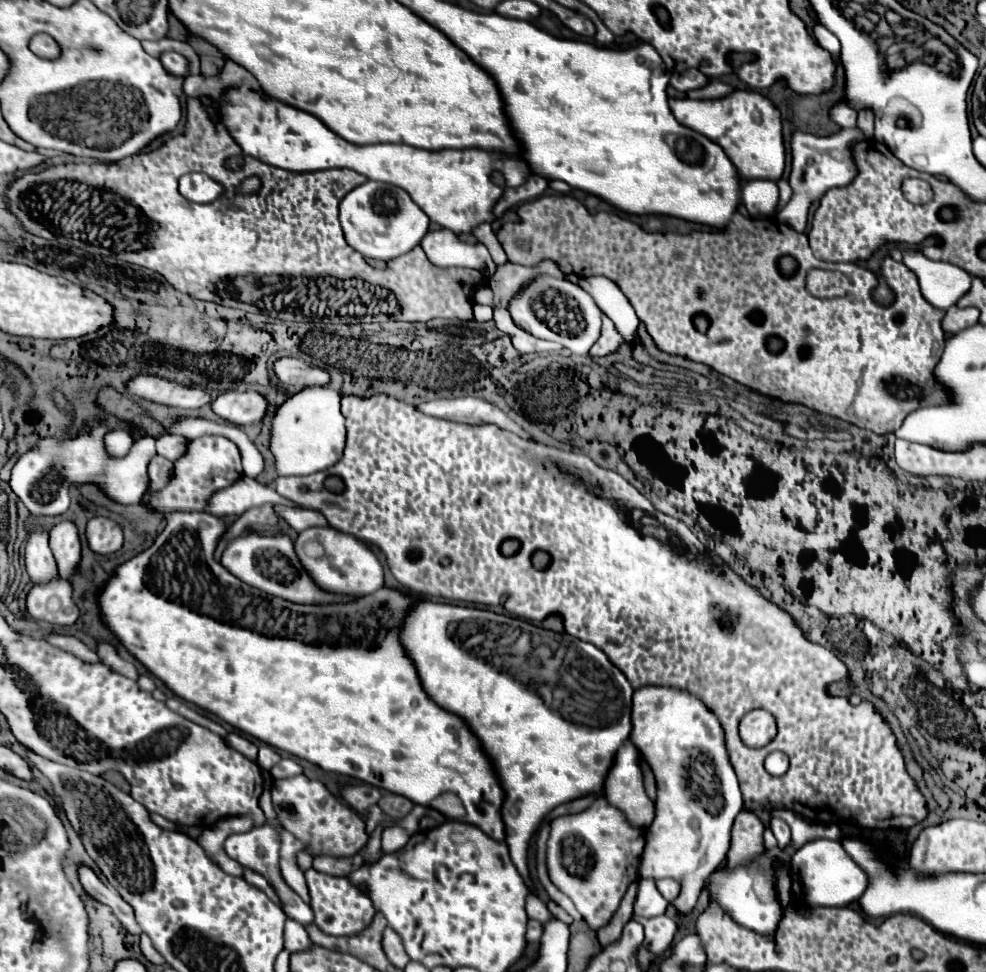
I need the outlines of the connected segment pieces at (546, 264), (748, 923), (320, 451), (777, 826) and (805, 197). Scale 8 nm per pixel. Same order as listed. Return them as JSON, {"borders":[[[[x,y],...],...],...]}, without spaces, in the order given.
{"borders":[[[[542,260],[536,266],[522,266],[522,264],[512,264],[506,262],[502,266],[496,268],[496,306],[504,306],[508,308],[510,300],[516,296],[516,292],[532,278],[540,276],[540,274],[548,274],[554,278],[562,278],[564,274],[560,272],[558,264],[552,264],[552,260]]],[[[748,862],[746,864],[738,864],[734,868],[728,868],[728,866],[722,866],[718,870],[714,870],[710,874],[710,894],[714,898],[714,902],[732,918],[738,922],[738,926],[744,926],[760,936],[774,936],[774,930],[778,930],[778,924],[780,924],[780,918],[784,916],[782,912],[782,904],[774,898],[774,900],[760,900],[752,888],[752,876],[748,874],[746,870]]],[[[314,386],[288,398],[272,420],[270,448],[276,458],[278,476],[306,476],[334,466],[344,452],[346,428],[340,412],[340,394],[326,388]]],[[[772,818],[770,828],[772,828],[772,832],[774,832],[776,840],[778,840],[778,846],[780,846],[780,848],[786,848],[788,838],[790,838],[790,834],[788,834],[788,824],[786,824],[784,820],[780,820],[780,818]]],[[[840,128],[830,136],[812,136],[804,132],[794,132],[792,136],[792,172],[788,184],[792,188],[790,202],[778,212],[778,220],[792,226],[796,232],[806,230],[806,214],[814,200],[822,198],[830,188],[846,186],[858,174],[854,160],[850,156],[850,146],[860,138],[866,138],[860,128]]]]}

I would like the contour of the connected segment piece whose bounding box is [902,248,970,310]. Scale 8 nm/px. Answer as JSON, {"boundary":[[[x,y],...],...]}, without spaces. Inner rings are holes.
{"boundary":[[[902,248],[902,262],[914,270],[924,298],[936,308],[948,310],[970,290],[970,276],[966,270],[954,264],[928,260],[916,248]]]}

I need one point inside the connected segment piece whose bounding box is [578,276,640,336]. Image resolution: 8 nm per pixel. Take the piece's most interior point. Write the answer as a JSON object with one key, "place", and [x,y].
{"place":[606,294]}

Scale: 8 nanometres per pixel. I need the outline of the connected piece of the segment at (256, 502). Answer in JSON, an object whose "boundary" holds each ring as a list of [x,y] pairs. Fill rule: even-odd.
{"boundary":[[[240,478],[240,482],[234,482],[232,486],[226,486],[224,490],[218,490],[218,494],[212,494],[208,498],[208,510],[212,516],[228,516],[228,514],[244,514],[252,506],[262,506],[262,504],[282,504],[284,506],[298,507],[295,503],[285,498],[280,498],[280,494],[272,488],[262,488],[254,478]]]}

